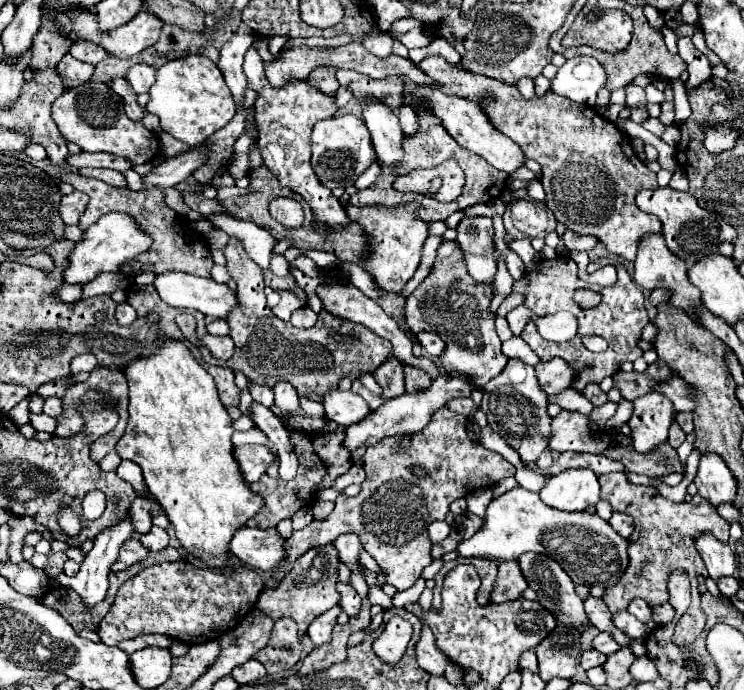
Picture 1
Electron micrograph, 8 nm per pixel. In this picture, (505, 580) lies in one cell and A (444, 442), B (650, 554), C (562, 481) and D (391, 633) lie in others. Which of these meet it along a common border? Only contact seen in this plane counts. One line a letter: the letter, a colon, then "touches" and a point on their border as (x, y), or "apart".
A: apart
B: apart
C: apart
D: apart

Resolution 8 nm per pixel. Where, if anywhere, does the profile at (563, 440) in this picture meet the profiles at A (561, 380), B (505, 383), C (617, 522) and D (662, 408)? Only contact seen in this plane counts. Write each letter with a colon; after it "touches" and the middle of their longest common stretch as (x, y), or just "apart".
A: apart
B: touches (549, 433)
C: apart
D: touches (635, 448)

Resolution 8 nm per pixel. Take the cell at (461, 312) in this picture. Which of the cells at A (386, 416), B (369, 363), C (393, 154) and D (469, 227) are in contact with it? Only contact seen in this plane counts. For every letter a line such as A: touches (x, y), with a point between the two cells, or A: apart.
A: touches (460, 378)
B: apart
C: apart
D: touches (467, 270)

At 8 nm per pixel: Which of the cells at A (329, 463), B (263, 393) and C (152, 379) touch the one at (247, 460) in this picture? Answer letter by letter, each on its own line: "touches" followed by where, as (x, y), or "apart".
A: touches (257, 480)
B: apart
C: touches (238, 466)

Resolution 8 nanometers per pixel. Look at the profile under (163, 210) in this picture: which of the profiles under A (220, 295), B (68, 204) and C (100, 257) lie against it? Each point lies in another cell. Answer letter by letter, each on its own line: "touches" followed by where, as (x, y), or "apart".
A: touches (186, 272)
B: touches (85, 206)
C: touches (138, 226)

